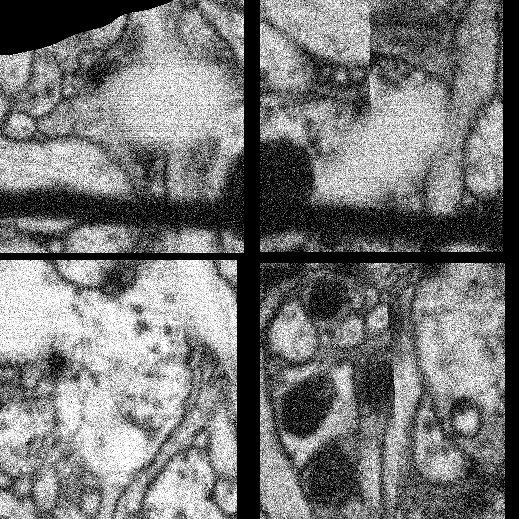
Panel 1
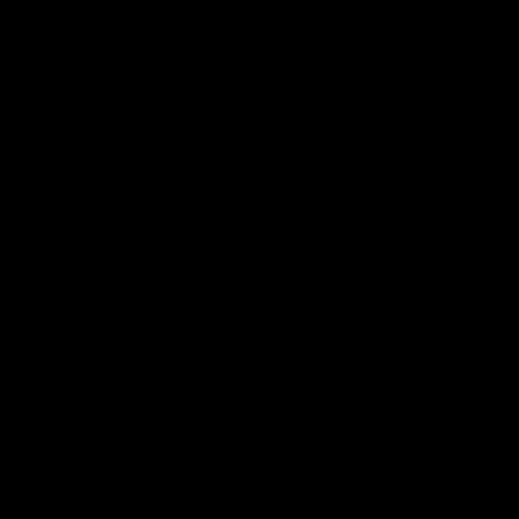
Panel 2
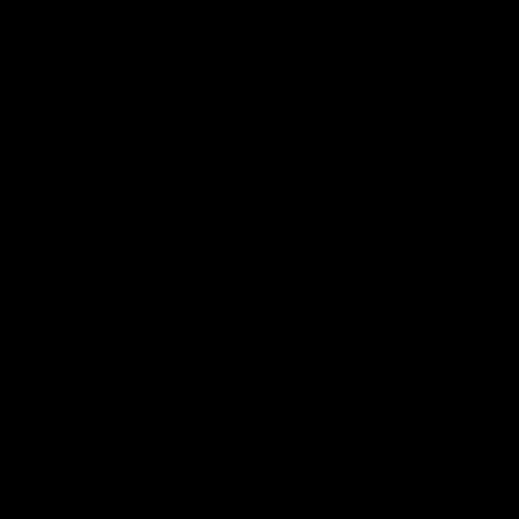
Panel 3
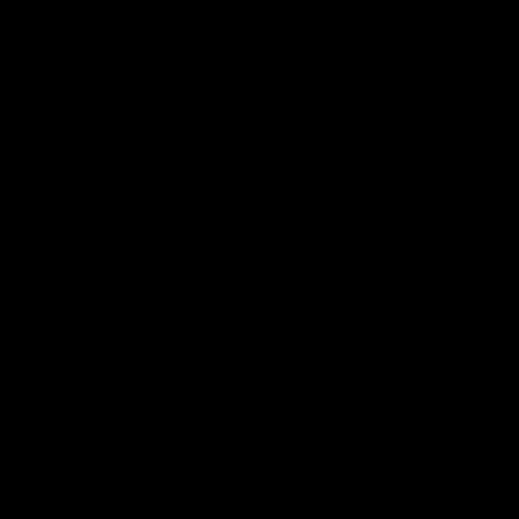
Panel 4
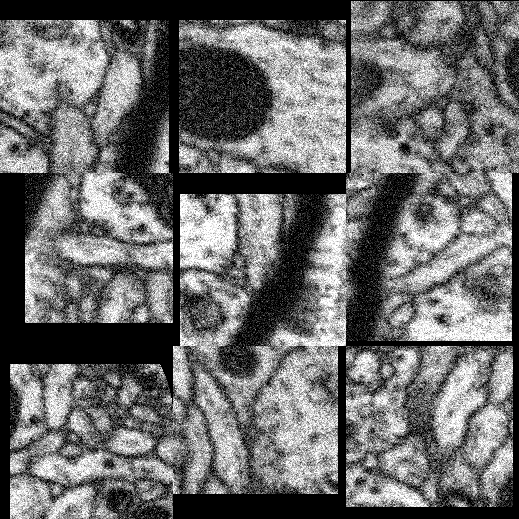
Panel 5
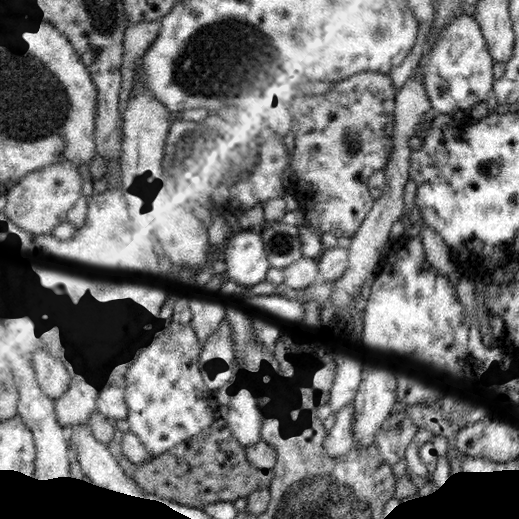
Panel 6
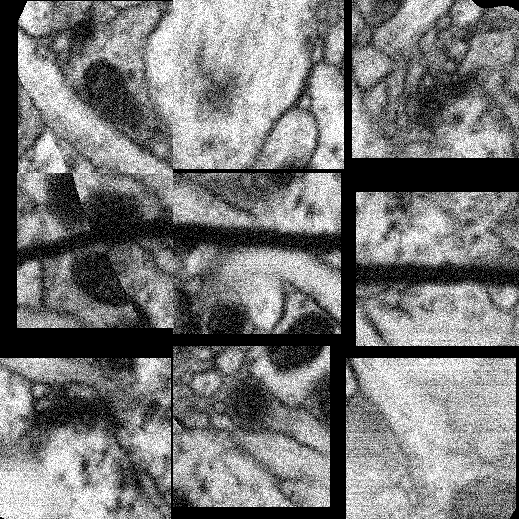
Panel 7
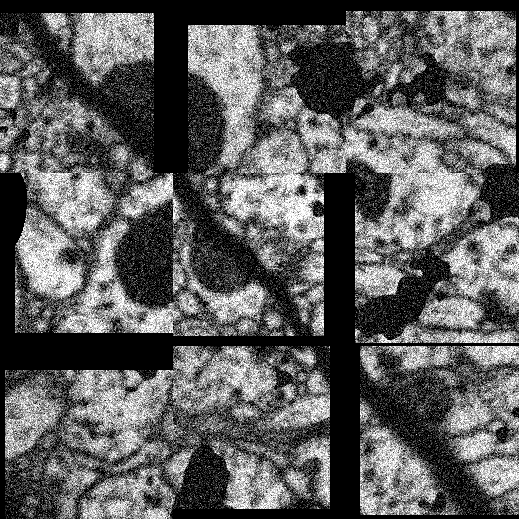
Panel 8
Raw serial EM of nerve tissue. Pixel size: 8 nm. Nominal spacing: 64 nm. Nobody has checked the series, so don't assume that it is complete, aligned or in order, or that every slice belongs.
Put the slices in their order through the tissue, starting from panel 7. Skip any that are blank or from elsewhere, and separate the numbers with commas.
7, 1, 6, 8, 5

